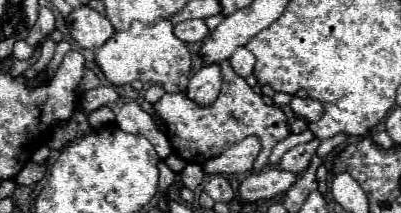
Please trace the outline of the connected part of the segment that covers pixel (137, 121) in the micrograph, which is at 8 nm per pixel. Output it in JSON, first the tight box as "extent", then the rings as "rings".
{"extent":[116,103,172,159],"rings":[[[138,103],[122,105],[120,111],[116,113],[116,125],[126,133],[136,133],[146,137],[154,145],[160,159],[166,159],[172,153],[172,147],[166,135],[156,127],[152,117],[140,109]]]}

